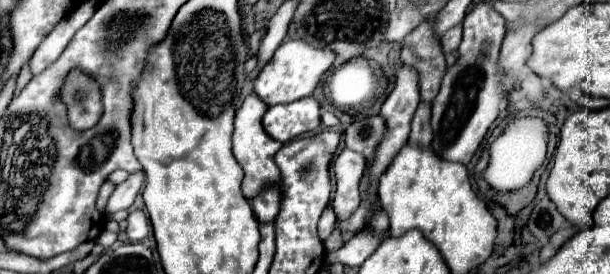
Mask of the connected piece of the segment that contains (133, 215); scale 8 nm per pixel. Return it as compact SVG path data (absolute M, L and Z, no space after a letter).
M131 211L127 217L127 237L131 241L143 241L149 235L149 221L143 211Z

